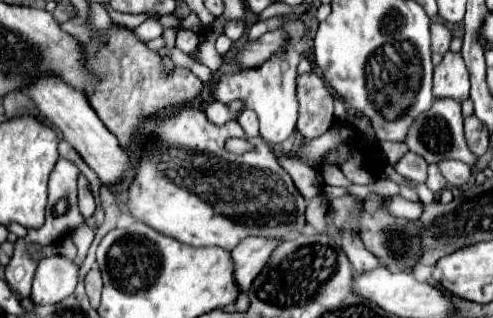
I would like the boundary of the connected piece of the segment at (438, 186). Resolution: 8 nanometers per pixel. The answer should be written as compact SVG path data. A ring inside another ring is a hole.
M428 165L428 181L426 185L430 187L430 191L434 193L440 193L444 187L446 187L446 179L442 177L438 165Z

